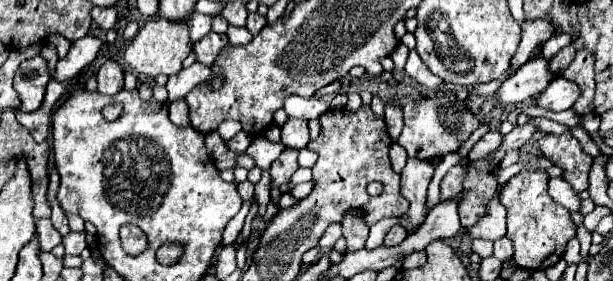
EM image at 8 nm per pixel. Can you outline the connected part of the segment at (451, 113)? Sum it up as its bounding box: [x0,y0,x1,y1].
[398,90,478,160]

